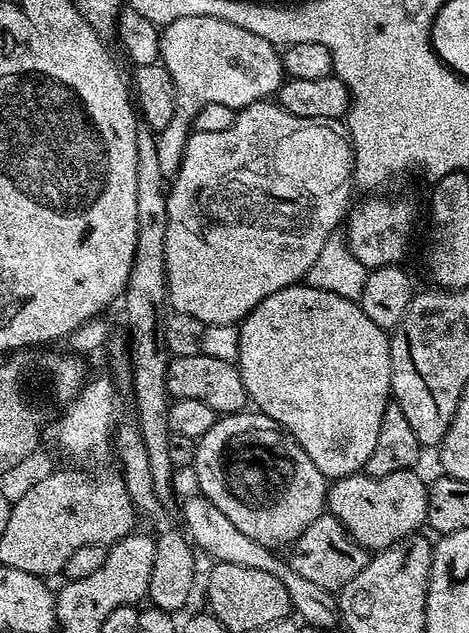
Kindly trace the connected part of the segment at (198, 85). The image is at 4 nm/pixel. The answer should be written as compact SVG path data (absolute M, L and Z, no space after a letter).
M182 17L178 21L167 24L167 26L163 28L160 36L160 59L162 60L162 66L172 74L172 82L175 90L179 92L179 94L181 91L182 94L189 95L192 99L197 99L196 103L200 105L208 102L217 102L220 105L237 109L249 107L252 103L258 103L275 96L277 92L279 92L280 84L283 83L286 78L284 61L277 44L266 37L258 37L258 33L250 33L250 29L242 29L242 25L234 25L230 21L222 21L218 17Z

